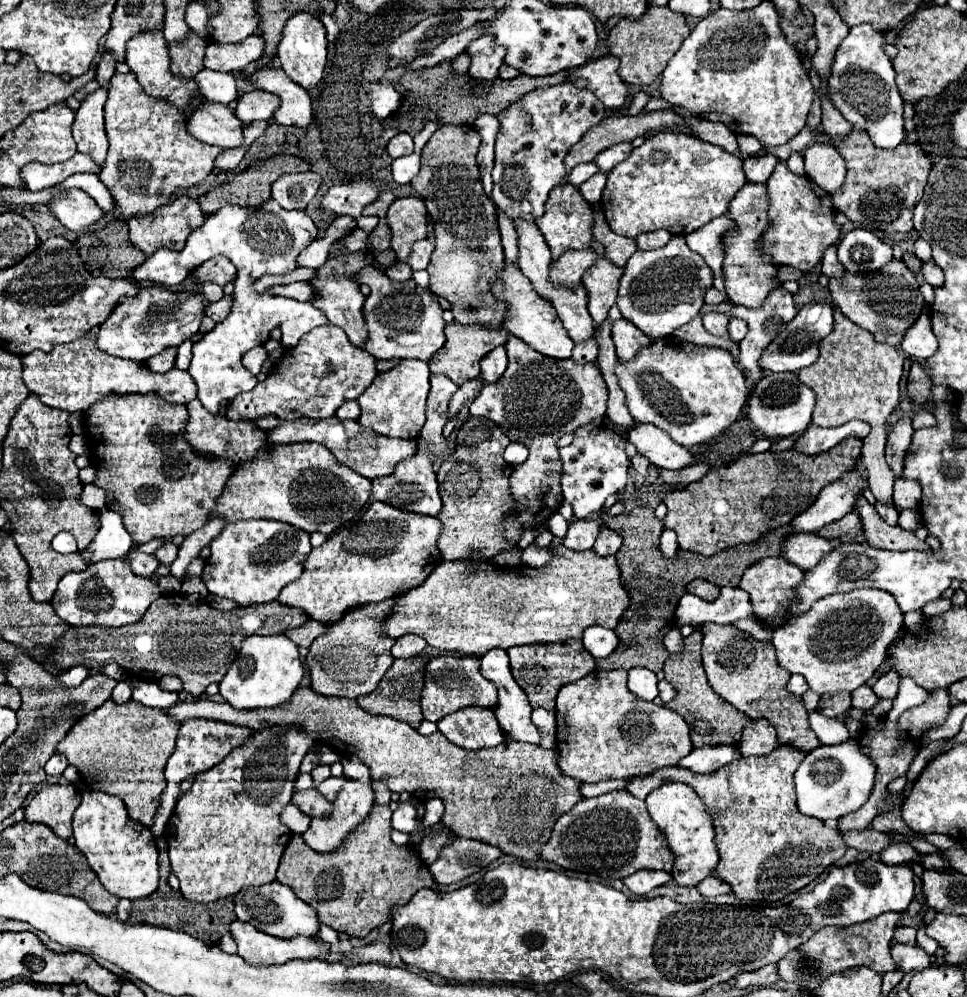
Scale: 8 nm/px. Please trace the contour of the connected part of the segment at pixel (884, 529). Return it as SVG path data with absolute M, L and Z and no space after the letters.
M860 496L856 508L858 516L862 518L862 528L870 546L884 550L922 550L922 552L930 550L930 546L924 540L916 538L914 532L906 532L900 526L890 528L886 522L882 522L874 506L870 506L864 496Z

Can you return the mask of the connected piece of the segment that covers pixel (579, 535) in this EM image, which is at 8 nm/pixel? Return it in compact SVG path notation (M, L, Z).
M572 520L564 538L564 546L570 550L590 550L598 530L600 522L596 520Z

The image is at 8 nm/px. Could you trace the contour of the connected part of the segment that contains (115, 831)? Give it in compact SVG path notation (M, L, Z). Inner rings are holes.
M82 792L82 802L74 812L76 848L86 856L90 868L98 874L104 888L120 898L138 900L158 888L158 848L150 830L130 820L126 806L118 796L106 792Z

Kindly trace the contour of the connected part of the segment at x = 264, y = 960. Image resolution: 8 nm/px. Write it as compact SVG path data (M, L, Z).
M234 920L230 924L230 934L238 944L238 956L244 958L248 964L284 964L294 958L320 958L330 950L330 944L322 942L320 938L294 938L282 940L270 934L256 930L252 924Z

